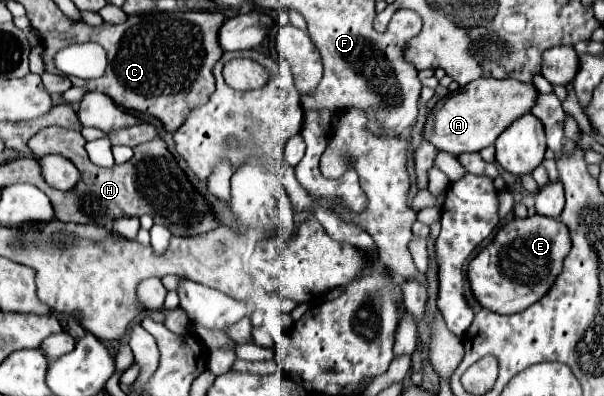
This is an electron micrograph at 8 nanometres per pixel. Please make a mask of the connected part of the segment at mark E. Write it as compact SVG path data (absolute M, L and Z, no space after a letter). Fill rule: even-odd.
M542 215L512 219L468 265L468 283L474 299L484 309L500 315L528 309L552 287L570 247L570 233L558 219L546 219Z

